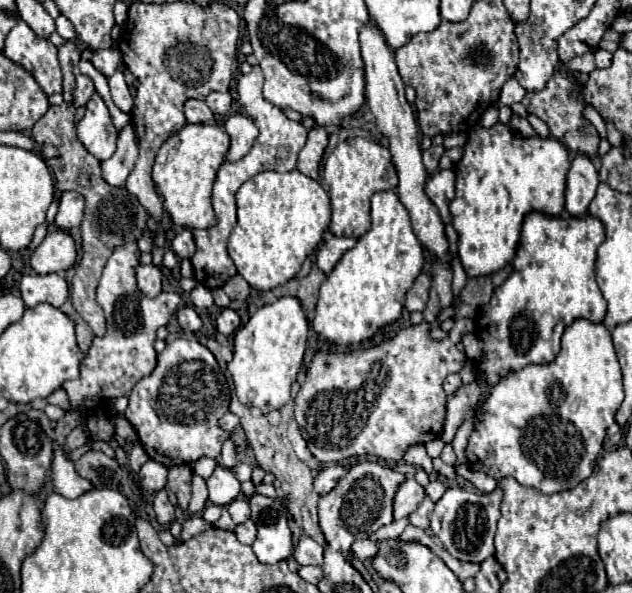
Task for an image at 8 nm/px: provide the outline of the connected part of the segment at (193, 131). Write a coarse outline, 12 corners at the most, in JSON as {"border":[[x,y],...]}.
{"border":[[188,123],[160,147],[152,181],[176,225],[216,223],[210,197],[228,133]]}

